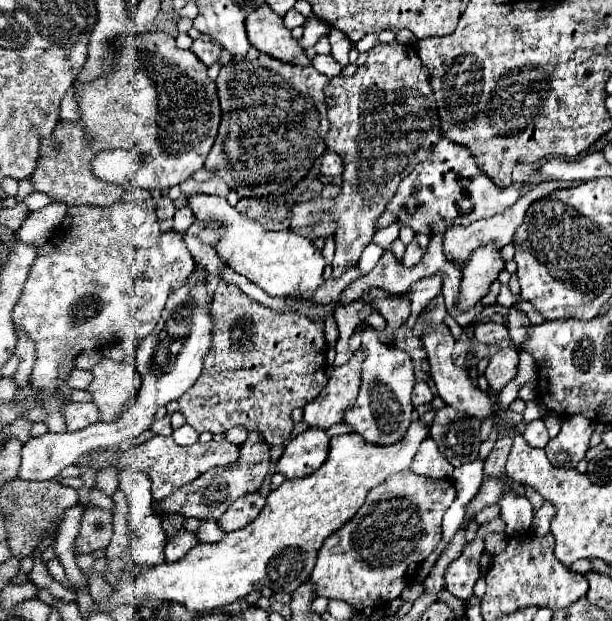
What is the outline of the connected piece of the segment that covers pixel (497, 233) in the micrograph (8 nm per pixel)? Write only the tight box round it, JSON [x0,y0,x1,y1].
[443,181,579,263]

